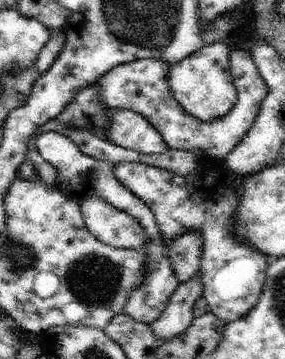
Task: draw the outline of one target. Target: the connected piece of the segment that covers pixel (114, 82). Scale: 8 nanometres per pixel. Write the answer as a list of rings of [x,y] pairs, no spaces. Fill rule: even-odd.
[[[232,49],[230,69],[238,92],[237,102],[231,112],[213,122],[201,122],[199,118],[185,112],[185,108],[173,98],[173,90],[169,88],[171,66],[171,62],[149,58],[113,67],[96,80],[101,102],[111,108],[131,108],[135,114],[141,114],[161,134],[169,149],[192,152],[198,157],[211,156],[217,160],[225,160],[253,126],[259,108],[269,94],[266,80],[259,74],[251,52]]]

